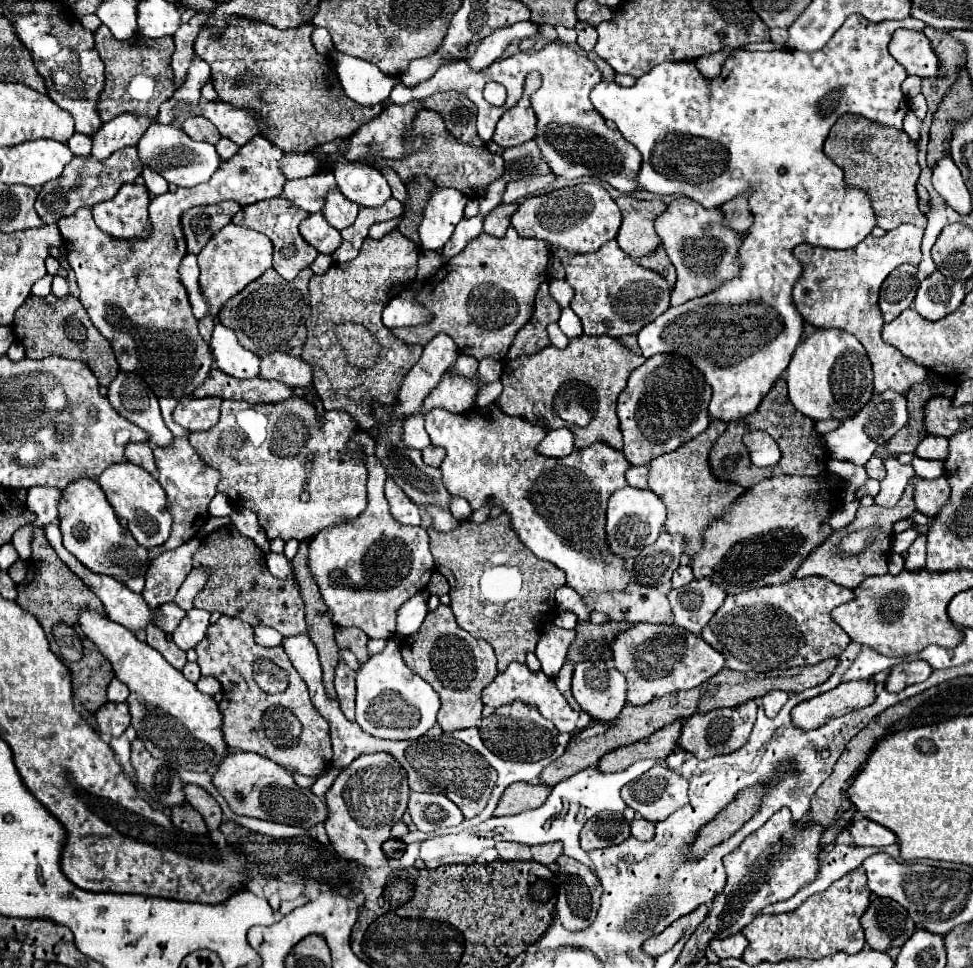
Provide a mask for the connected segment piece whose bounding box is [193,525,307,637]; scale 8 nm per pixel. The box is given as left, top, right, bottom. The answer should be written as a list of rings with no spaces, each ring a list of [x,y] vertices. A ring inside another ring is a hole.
[[[225,525],[219,531],[207,535],[201,541],[199,551],[195,553],[193,567],[209,571],[211,579],[205,585],[205,589],[195,597],[195,607],[205,609],[209,613],[219,611],[219,613],[229,615],[229,617],[239,617],[243,621],[251,621],[255,627],[265,625],[265,623],[275,623],[275,625],[265,625],[265,627],[277,629],[283,637],[305,633],[307,631],[305,609],[303,609],[305,605],[303,605],[303,599],[299,595],[299,589],[297,589],[295,581],[289,581],[289,579],[279,581],[279,579],[275,579],[267,571],[267,565],[265,565],[263,559],[265,557],[261,553],[261,549],[249,537],[243,537],[235,529],[235,525]],[[241,587],[251,587],[251,591],[243,593]],[[239,597],[245,597],[245,599],[239,601]],[[263,605],[269,605],[269,609],[277,607],[277,613],[283,613],[283,615],[277,615],[277,617],[269,615],[265,619],[259,611],[255,611],[257,607],[261,609]],[[283,617],[287,617],[287,619],[283,619]]]

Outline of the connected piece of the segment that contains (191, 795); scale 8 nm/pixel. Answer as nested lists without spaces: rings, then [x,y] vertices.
[[[185,785],[183,791],[185,791],[185,799],[203,815],[203,819],[207,823],[207,829],[209,831],[219,829],[219,825],[221,825],[219,803],[205,789],[199,789],[197,785]]]

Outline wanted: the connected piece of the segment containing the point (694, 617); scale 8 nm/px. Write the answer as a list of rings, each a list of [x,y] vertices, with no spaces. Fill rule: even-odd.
[[[693,579],[691,583],[673,589],[667,597],[675,615],[675,625],[701,635],[701,629],[723,605],[727,593],[709,579]]]

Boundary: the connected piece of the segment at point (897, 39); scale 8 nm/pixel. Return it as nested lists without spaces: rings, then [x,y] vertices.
[[[909,29],[895,31],[889,43],[889,53],[895,57],[897,63],[905,67],[907,75],[927,79],[939,73],[939,57],[935,57],[929,39],[919,31]]]

